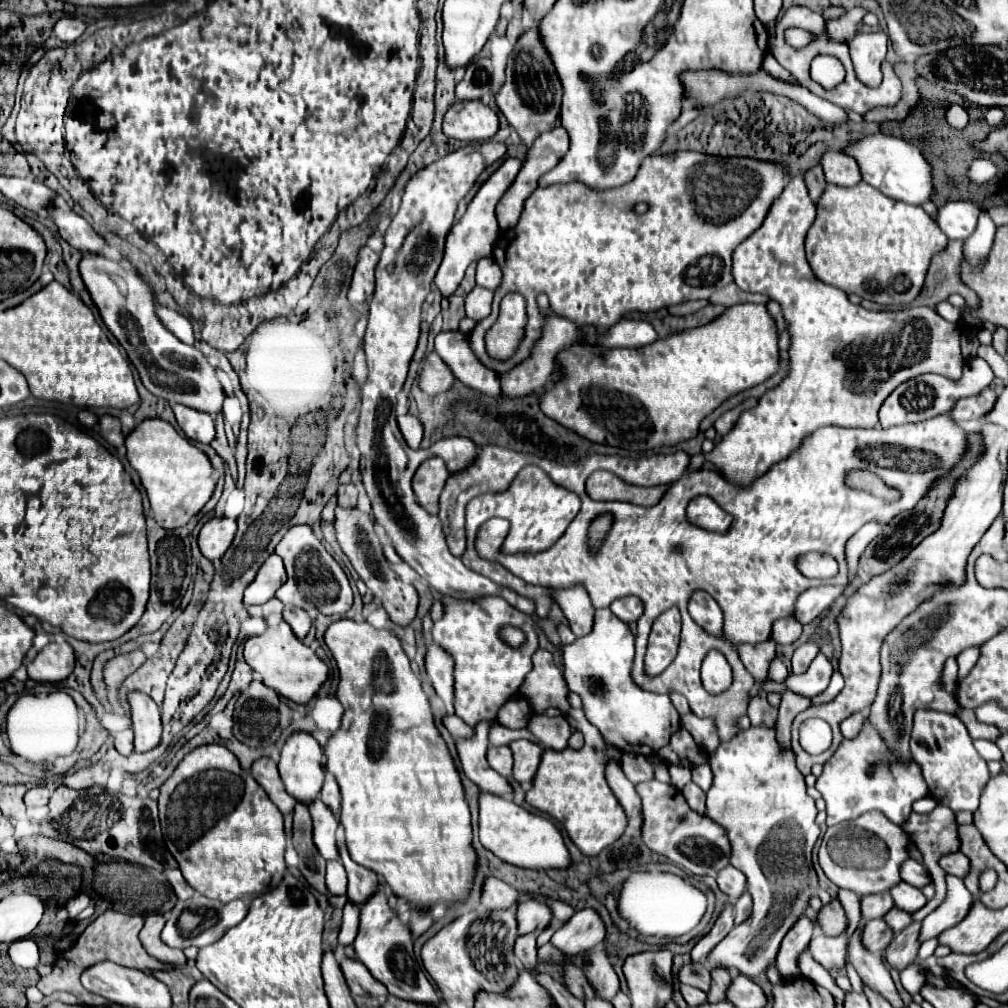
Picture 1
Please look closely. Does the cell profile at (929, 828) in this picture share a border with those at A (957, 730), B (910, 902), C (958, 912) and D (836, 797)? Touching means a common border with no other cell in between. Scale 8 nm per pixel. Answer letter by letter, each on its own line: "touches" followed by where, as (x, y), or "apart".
A: touches (946, 806)
B: touches (921, 907)
C: touches (942, 898)
D: touches (907, 817)

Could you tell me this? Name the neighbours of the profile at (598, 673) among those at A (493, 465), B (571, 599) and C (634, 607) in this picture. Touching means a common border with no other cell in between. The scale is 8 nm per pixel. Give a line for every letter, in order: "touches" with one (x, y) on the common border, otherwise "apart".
A: touches (636, 681)
B: touches (592, 626)
C: touches (617, 615)

